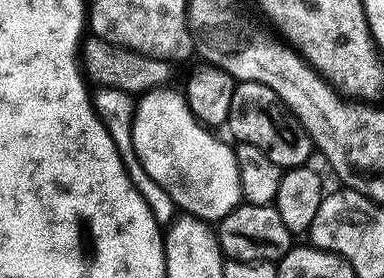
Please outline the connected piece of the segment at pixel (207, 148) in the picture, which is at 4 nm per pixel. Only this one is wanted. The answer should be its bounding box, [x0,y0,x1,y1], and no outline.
[132,89,242,225]

